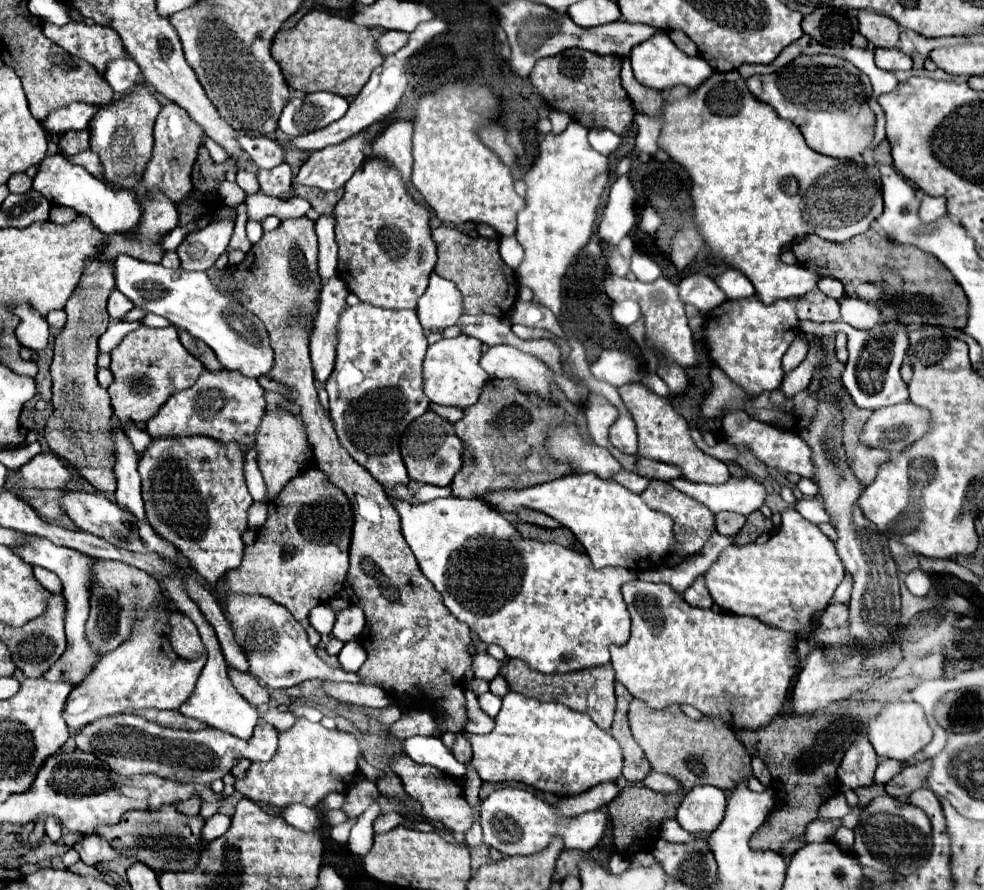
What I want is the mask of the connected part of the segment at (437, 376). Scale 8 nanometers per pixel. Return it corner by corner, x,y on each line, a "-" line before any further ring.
464,334
450,340
442,338
430,344
424,358
424,394
430,398
430,402
458,408
474,404
480,396
480,388
488,380
488,374
484,374
484,370
478,364
480,356
482,356
482,344
476,338

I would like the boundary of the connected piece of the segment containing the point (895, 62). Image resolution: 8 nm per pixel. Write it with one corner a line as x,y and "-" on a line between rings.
876,48
876,64
884,70
910,70
912,58
898,48

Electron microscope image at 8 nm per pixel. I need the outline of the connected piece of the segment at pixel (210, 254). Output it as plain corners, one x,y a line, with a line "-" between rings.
226,216
208,224
200,232
192,232
178,246
178,256
184,270
206,270
216,264
216,260
226,252
230,236
234,232
234,216

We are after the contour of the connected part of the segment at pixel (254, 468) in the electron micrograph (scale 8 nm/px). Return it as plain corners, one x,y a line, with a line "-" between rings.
255,447
246,452
246,464
244,465
245,478
246,482
248,482
250,496
254,498
254,502
266,502
268,500
268,490
266,490
262,474
258,470
257,458
258,453

